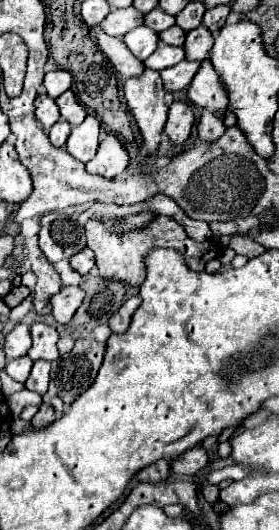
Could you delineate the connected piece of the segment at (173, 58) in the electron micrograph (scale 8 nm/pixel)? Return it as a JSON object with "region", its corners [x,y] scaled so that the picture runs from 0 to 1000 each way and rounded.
{"region":[[[570,83],[563,94],[513,121],[520,121],[520,128],[541,128],[541,132],[563,132],[570,136],[570,132],[591,132],[591,128],[627,125],[656,109],[663,109],[656,91],[606,91],[599,83]]]}

